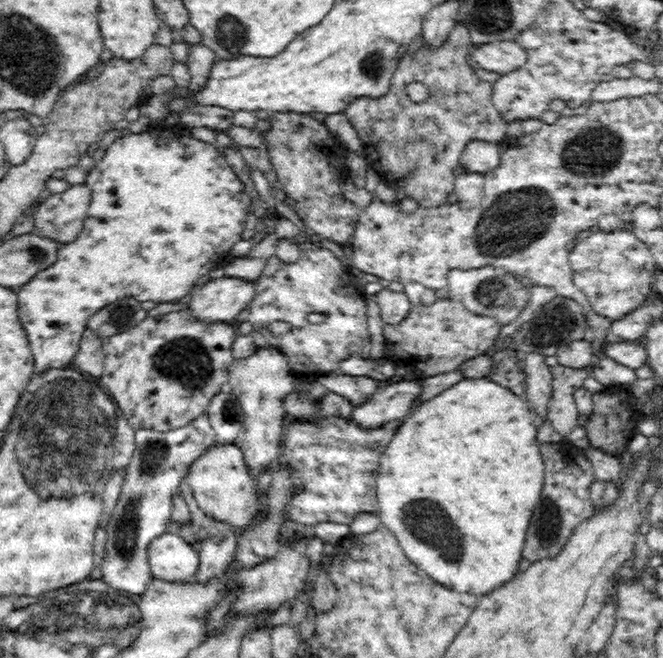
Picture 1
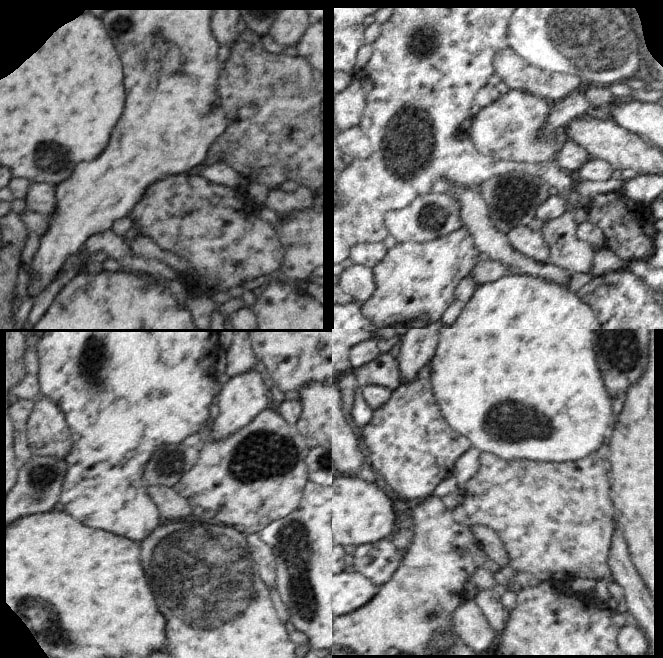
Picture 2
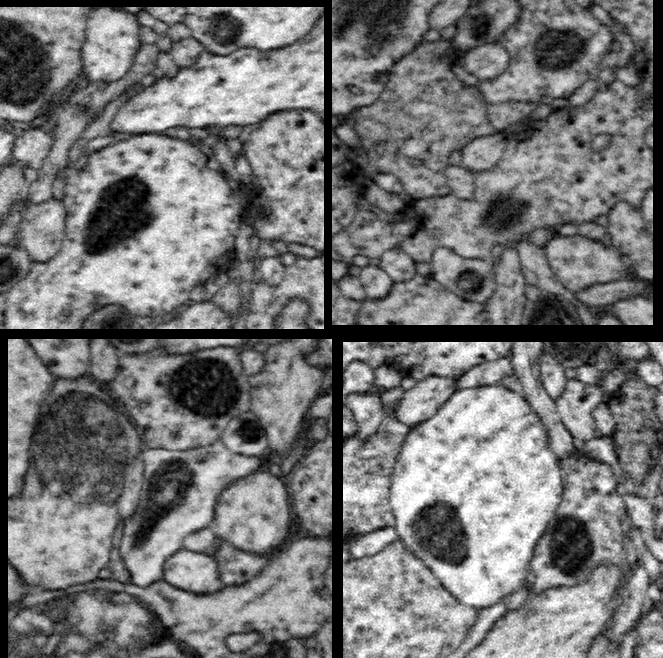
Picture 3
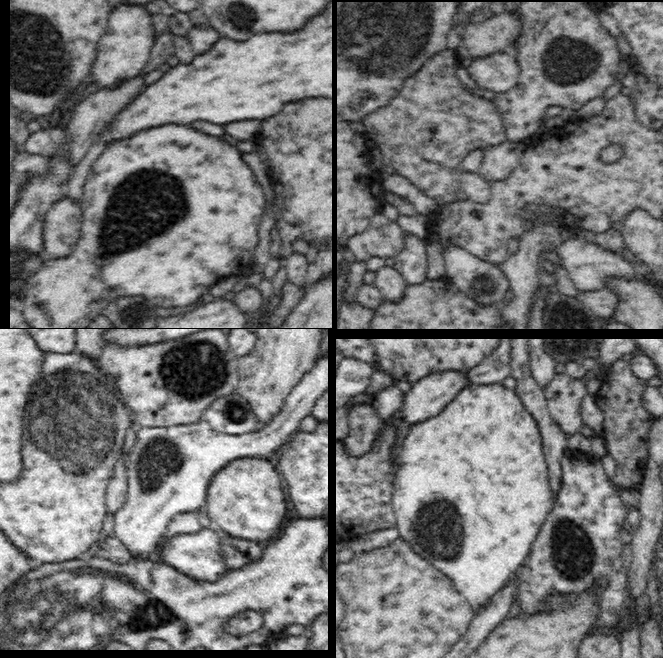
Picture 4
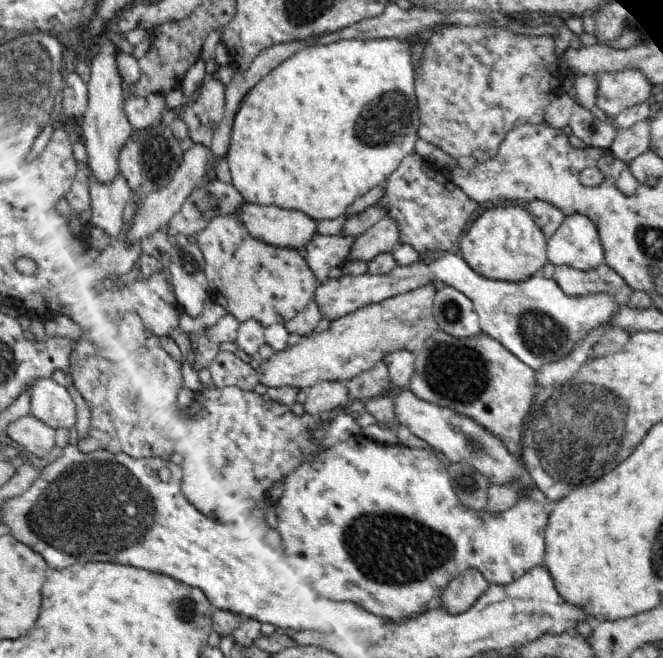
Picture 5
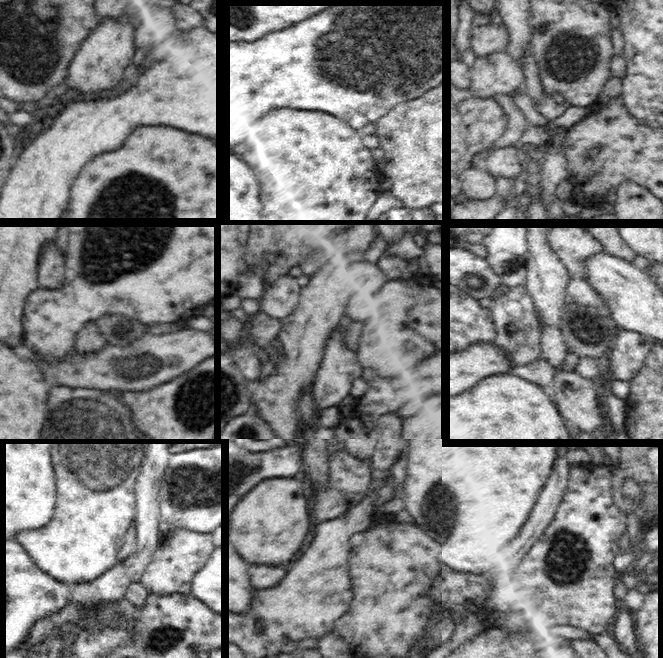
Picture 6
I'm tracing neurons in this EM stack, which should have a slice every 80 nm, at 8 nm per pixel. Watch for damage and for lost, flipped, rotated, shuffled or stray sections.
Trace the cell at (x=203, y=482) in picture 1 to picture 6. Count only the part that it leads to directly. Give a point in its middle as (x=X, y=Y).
(x=269, y=525)

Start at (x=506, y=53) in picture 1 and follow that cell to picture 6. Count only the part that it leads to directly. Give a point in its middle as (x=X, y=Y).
(x=499, y=74)

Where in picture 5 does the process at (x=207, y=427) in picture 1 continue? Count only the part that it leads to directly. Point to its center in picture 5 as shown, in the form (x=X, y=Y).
(x=539, y=319)

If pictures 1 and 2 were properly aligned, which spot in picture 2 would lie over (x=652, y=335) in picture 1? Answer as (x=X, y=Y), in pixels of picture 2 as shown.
(x=595, y=148)

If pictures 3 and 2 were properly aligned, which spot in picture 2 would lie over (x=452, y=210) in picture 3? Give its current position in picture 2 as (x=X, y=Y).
(x=368, y=172)

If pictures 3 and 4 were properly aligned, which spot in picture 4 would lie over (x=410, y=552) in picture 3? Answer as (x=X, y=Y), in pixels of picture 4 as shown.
(x=408, y=552)

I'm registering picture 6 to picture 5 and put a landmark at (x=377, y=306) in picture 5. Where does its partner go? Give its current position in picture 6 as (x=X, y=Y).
(x=307, y=388)

